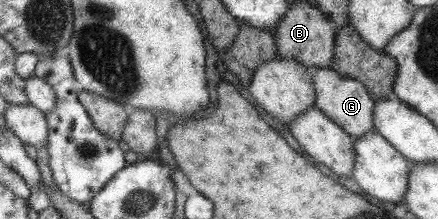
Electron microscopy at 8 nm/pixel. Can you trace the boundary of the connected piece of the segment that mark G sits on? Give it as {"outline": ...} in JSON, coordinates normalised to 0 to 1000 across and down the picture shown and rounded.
{"outline":[[[744,311],[710,320],[715,361],[717,484],[721,484],[744,534],[753,534],[799,626],[813,630],[836,603],[854,594],[852,507],[856,452],[836,416],[824,370],[801,356],[785,356],[769,329]]]}

